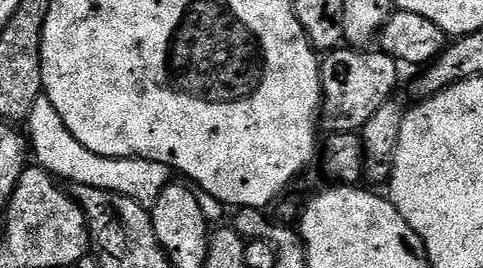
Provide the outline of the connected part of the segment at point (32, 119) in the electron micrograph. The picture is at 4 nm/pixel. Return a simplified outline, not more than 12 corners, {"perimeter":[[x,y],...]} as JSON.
{"perimeter":[[46,95],[25,133],[34,164],[60,182],[148,207],[173,170],[102,157],[73,139]]}

